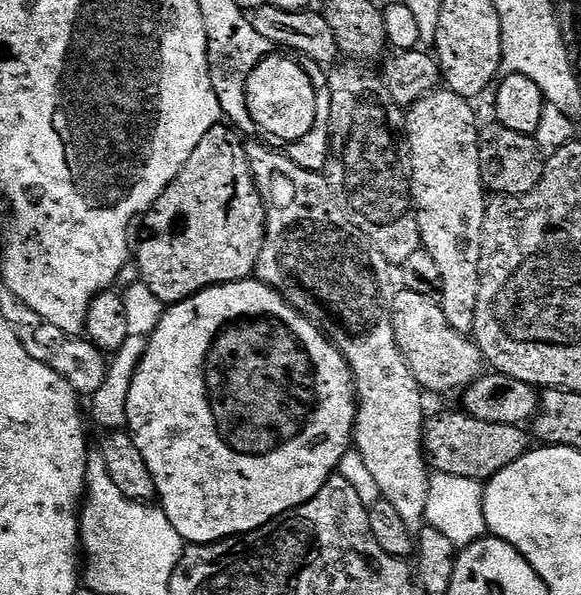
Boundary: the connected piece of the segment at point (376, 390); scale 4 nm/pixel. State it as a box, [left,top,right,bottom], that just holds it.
[246,141,432,532]

